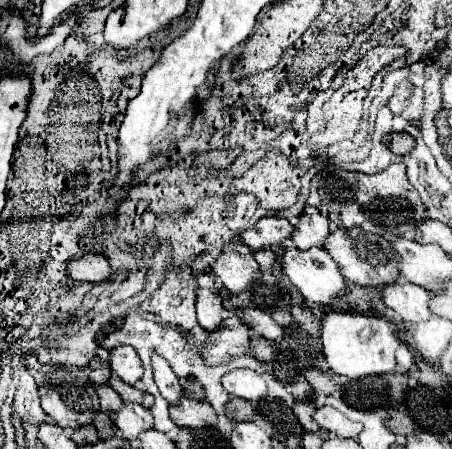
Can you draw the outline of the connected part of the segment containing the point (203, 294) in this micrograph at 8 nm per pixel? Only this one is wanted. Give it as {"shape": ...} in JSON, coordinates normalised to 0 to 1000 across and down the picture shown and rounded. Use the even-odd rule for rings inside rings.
{"shape":[[[445,615],[440,619],[440,637],[436,637],[436,713],[440,722],[462,735],[476,739],[489,726],[489,713],[498,713],[493,699],[493,668],[485,655],[485,641],[476,637],[476,628],[467,624],[471,615]],[[449,619],[462,619],[462,628],[449,628]]]}

